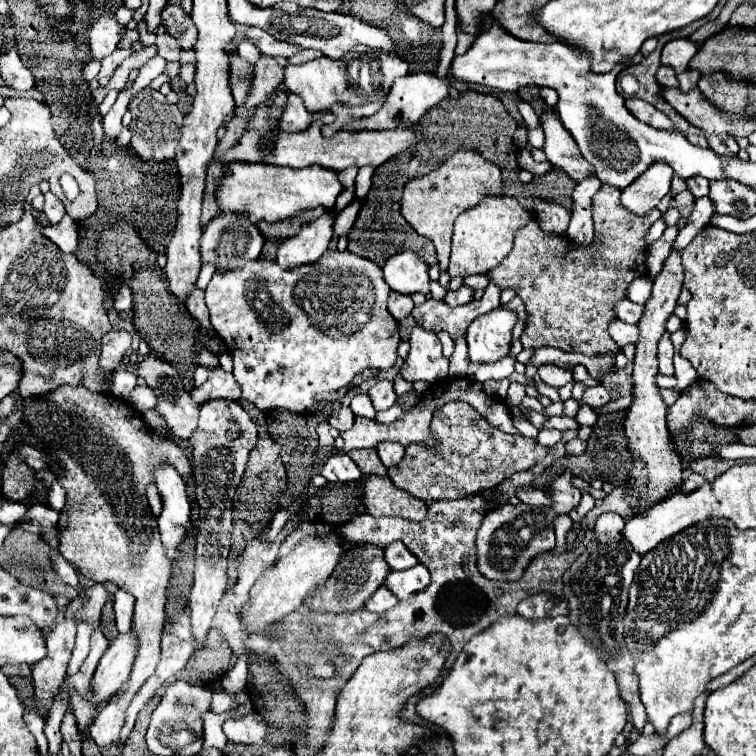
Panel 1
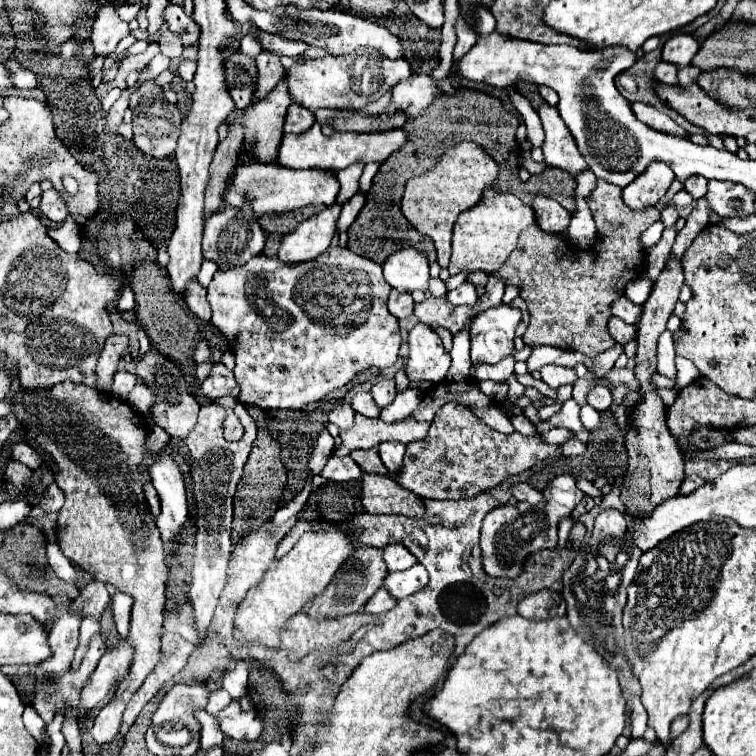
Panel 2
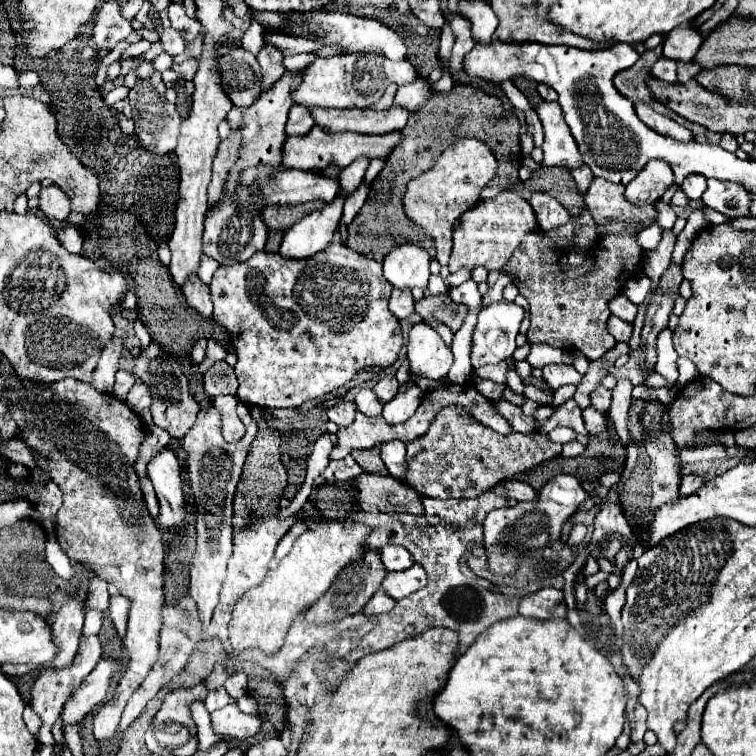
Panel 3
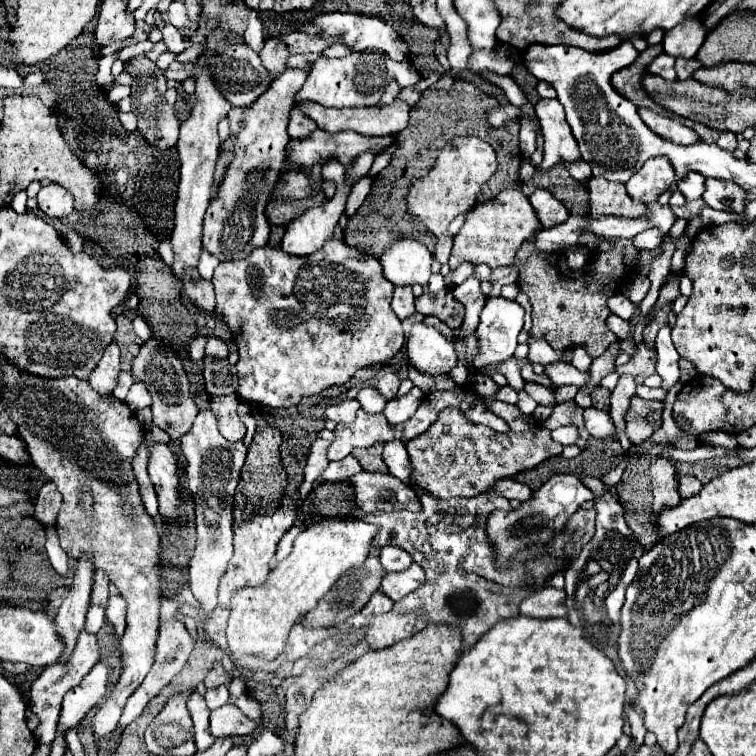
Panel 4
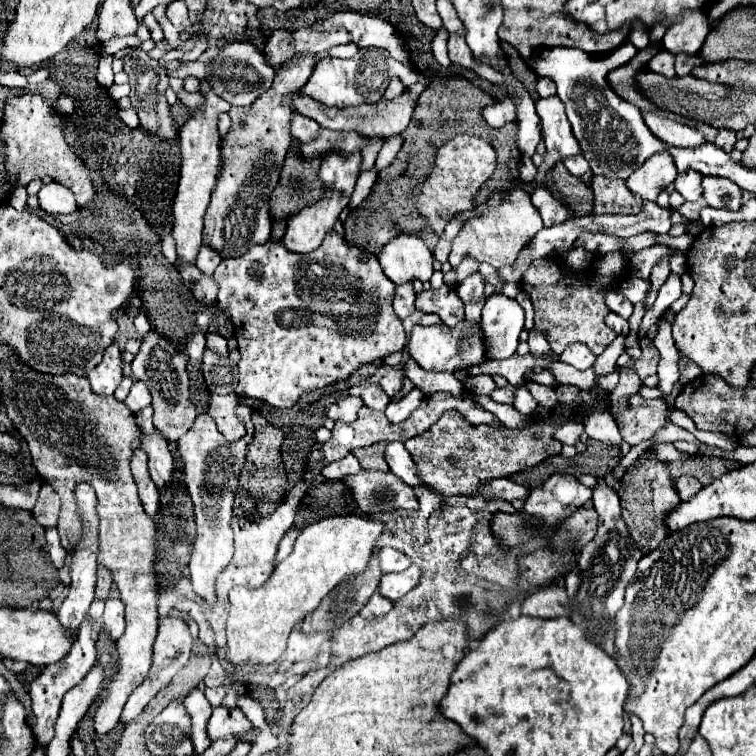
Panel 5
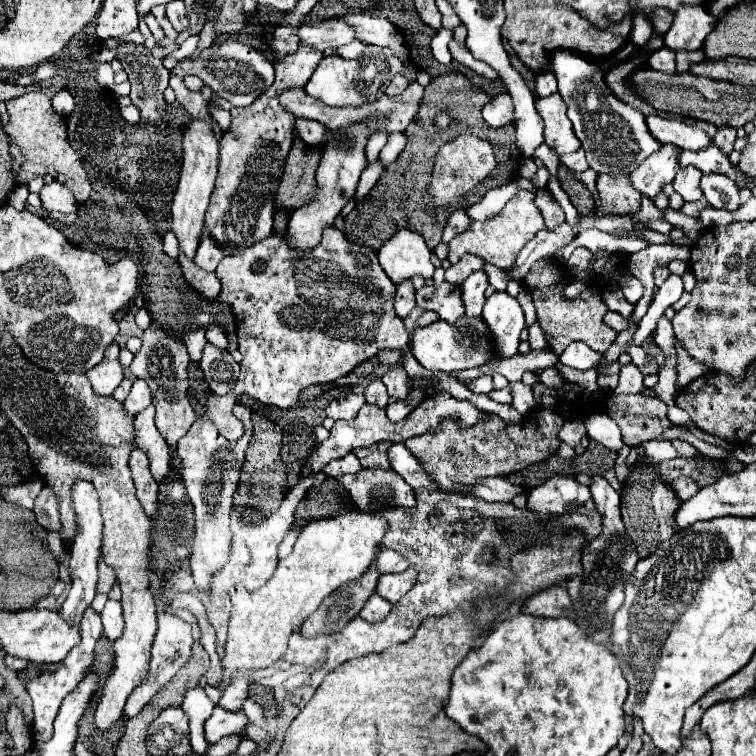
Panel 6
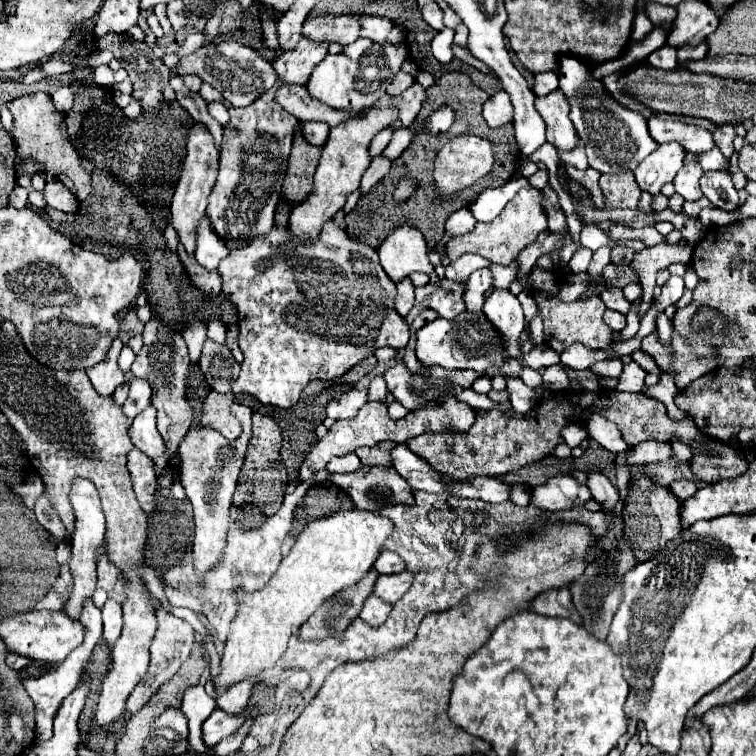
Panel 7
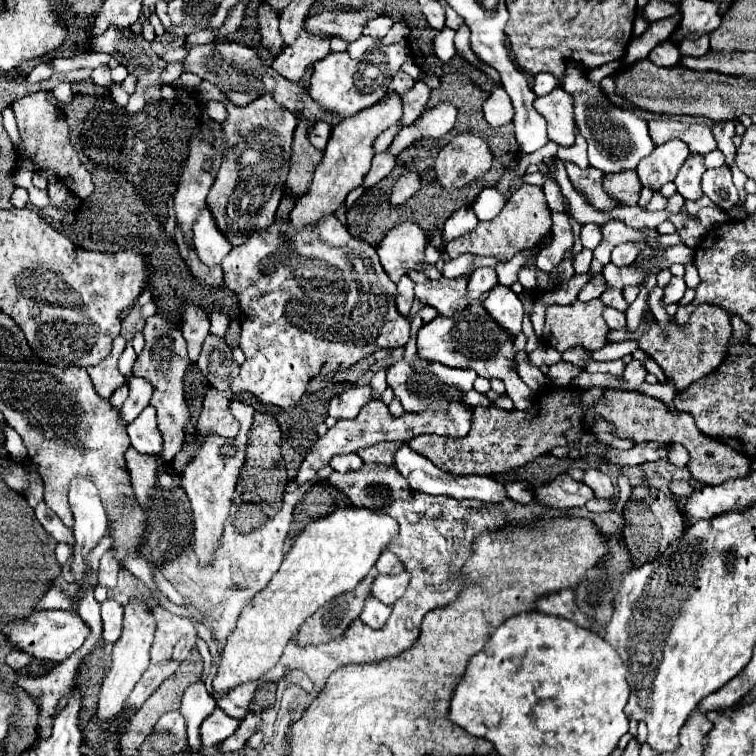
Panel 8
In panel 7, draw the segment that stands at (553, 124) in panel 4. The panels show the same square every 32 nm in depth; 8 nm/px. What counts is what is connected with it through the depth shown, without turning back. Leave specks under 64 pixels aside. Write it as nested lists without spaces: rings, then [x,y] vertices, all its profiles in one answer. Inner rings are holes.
[[[556,90],[536,100],[536,110],[546,122],[546,138],[558,150],[572,150],[576,146],[576,128],[570,120],[570,102],[564,92]]]

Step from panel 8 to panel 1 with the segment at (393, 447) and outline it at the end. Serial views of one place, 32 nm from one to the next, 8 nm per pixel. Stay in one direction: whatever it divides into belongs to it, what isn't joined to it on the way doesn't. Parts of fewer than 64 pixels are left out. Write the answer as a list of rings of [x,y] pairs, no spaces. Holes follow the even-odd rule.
[[[372,448],[372,450],[352,450],[352,452],[348,452],[348,456],[360,466],[362,474],[380,474],[380,476],[388,474],[388,470],[384,468],[384,464],[378,458],[376,448]]]

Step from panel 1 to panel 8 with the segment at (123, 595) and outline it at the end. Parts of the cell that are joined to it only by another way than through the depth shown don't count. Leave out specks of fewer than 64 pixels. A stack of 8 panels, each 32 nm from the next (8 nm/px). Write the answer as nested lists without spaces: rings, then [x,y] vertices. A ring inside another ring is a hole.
[[[108,598],[102,602],[102,622],[104,622],[104,632],[102,632],[102,638],[104,642],[116,642],[122,634],[122,620],[124,620],[124,608]]]

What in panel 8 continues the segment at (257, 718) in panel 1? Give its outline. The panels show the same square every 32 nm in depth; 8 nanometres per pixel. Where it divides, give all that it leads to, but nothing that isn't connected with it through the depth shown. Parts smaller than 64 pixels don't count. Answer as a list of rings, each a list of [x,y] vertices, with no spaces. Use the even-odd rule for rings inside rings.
[[[216,708],[200,726],[200,740],[202,740],[202,748],[214,746],[222,740],[226,740],[228,736],[232,736],[236,732],[236,728],[240,726],[238,720],[226,716],[220,708]]]

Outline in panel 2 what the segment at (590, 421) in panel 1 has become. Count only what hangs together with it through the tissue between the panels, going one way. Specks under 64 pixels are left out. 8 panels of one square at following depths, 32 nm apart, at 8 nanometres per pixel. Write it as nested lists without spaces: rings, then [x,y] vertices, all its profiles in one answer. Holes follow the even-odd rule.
[[[582,406],[582,410],[580,410],[580,420],[582,420],[584,428],[590,430],[590,432],[594,432],[596,428],[600,428],[600,412],[594,410],[592,406]]]

